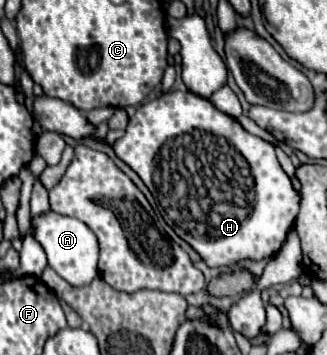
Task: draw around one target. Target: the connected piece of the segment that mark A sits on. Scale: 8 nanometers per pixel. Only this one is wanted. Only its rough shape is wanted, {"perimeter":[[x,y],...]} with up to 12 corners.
{"perimeter":[[54,211],[32,219],[48,265],[70,285],[98,277],[96,235]]}

